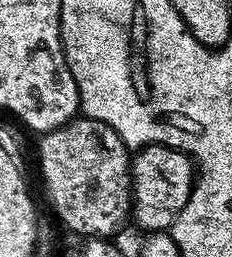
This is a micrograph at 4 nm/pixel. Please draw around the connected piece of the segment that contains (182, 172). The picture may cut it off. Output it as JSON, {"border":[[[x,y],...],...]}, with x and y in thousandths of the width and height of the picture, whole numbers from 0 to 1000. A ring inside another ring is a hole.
{"border":[[[634,560],[573,603],[560,638],[569,864],[612,895],[716,903],[810,794],[836,743],[845,646],[815,599],[703,560]]]}

